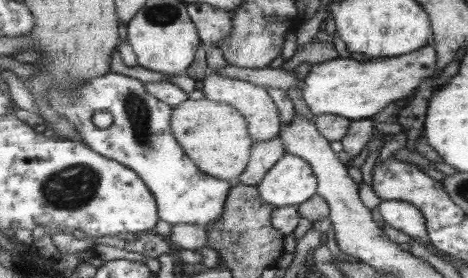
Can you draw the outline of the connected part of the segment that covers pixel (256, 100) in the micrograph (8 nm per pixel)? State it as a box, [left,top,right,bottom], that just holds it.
[198,73,281,142]

